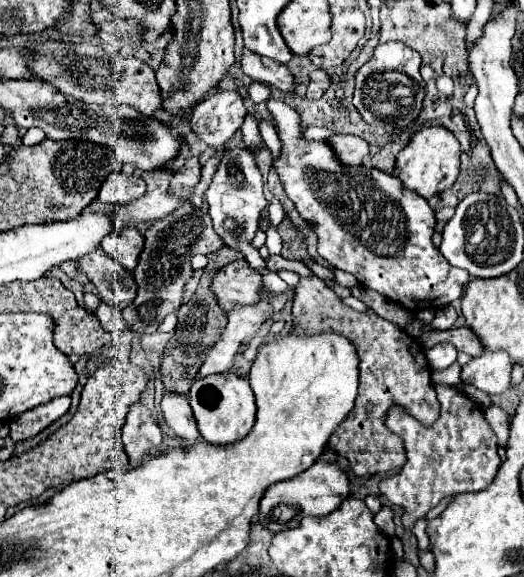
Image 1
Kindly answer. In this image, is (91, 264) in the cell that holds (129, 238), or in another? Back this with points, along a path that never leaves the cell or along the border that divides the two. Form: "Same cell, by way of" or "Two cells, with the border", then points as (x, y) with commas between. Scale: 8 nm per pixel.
Two cells, with the border (101, 246), (111, 259), (114, 259), (126, 268), (127, 271), (134, 274)

